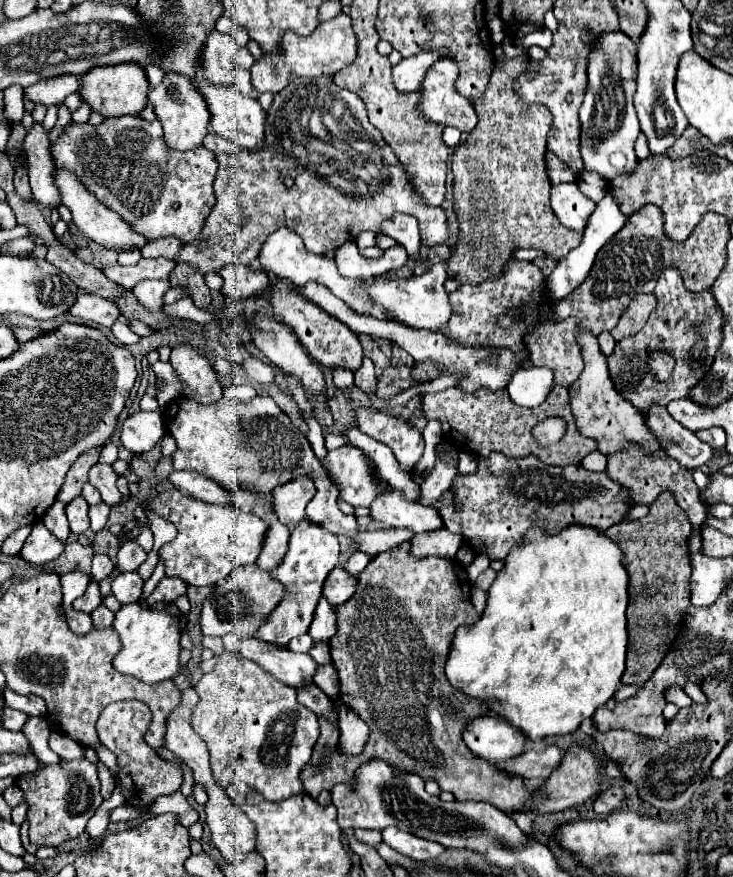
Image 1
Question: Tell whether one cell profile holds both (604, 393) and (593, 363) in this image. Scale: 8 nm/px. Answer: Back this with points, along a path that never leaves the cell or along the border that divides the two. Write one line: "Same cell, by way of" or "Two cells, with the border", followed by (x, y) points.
Same cell, by way of (597, 379)

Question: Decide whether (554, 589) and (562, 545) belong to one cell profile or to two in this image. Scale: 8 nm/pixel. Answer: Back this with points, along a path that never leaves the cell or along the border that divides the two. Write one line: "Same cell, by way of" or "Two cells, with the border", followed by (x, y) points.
Same cell, by way of (556, 568)

